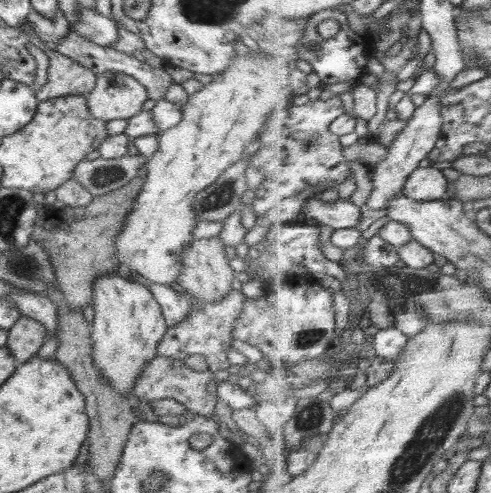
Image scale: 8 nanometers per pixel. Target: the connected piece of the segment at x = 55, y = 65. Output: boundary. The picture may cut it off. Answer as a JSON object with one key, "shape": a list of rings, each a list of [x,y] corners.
{"shape":[[[26,20],[21,28],[27,33],[29,41],[42,49],[49,57],[47,82],[36,89],[40,100],[65,95],[87,96],[96,83],[96,74],[64,54],[51,49],[44,38],[35,30],[36,20]]]}

